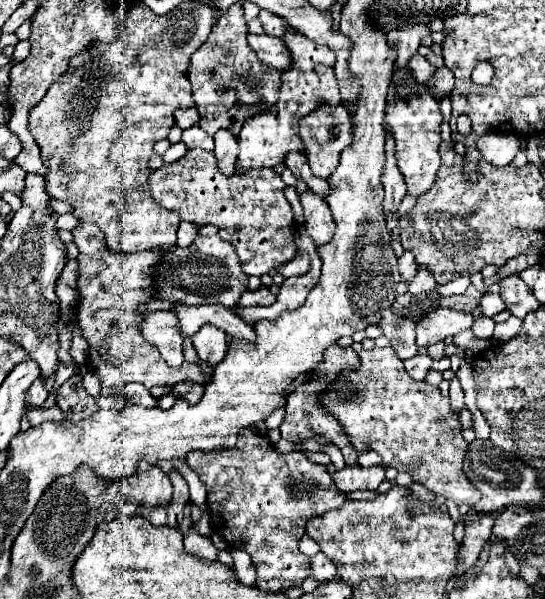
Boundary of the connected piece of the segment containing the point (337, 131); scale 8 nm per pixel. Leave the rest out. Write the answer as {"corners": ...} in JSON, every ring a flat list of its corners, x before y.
{"corners":[[342,104,336,106,336,108,328,108,328,106,320,108,320,110,300,118,299,134,306,147,305,155,314,176,328,178,338,166,340,152,350,144,350,118,348,118,348,112]]}

